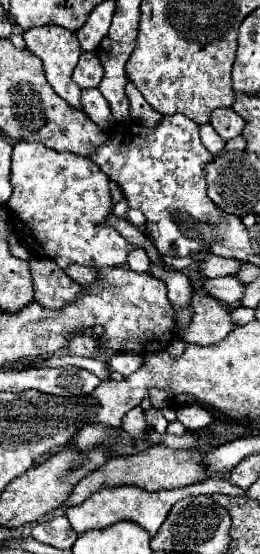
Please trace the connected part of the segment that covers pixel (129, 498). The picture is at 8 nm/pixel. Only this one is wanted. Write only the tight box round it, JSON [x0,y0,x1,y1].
[66,478,244,536]

